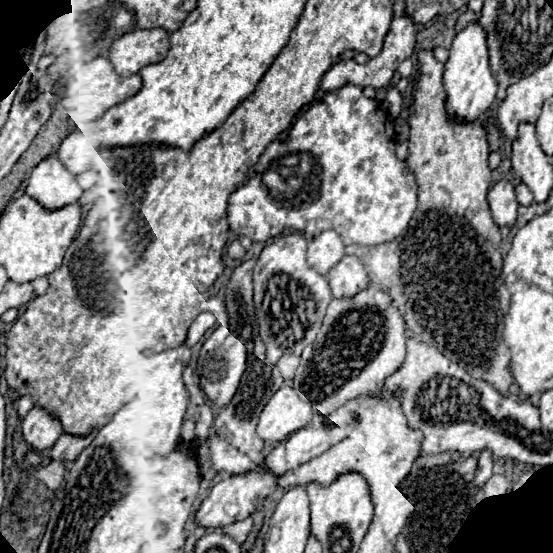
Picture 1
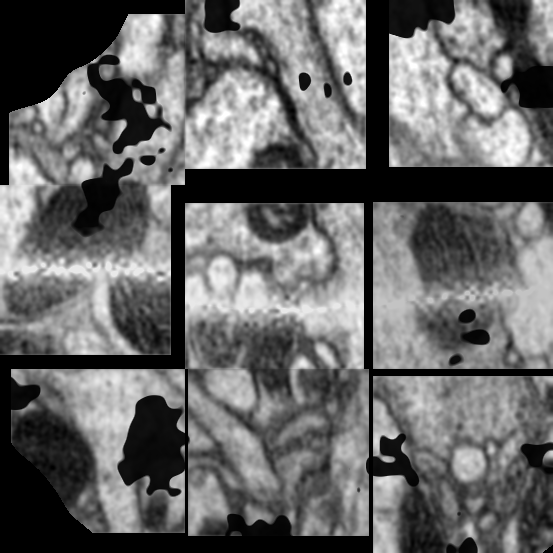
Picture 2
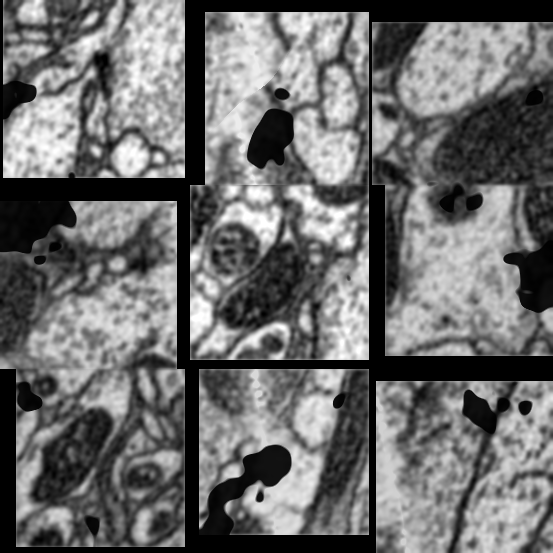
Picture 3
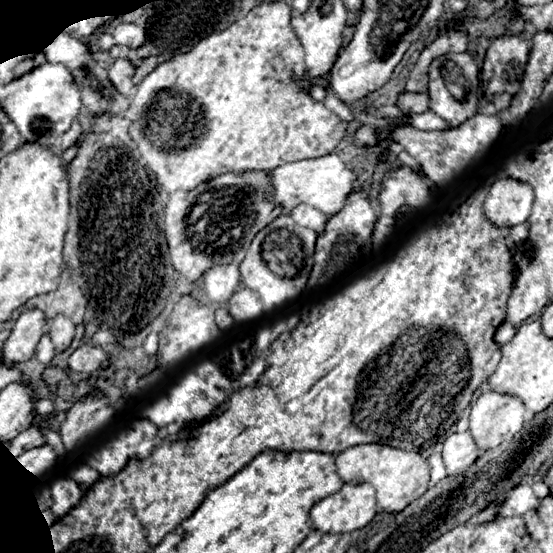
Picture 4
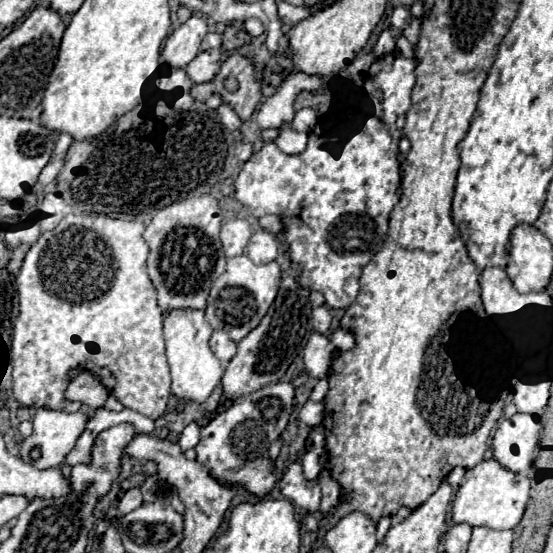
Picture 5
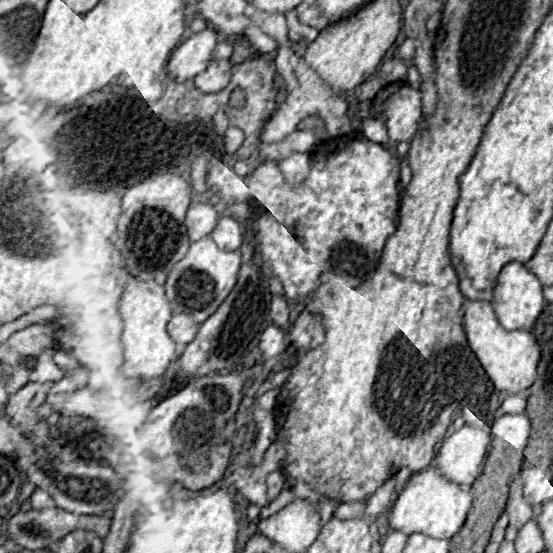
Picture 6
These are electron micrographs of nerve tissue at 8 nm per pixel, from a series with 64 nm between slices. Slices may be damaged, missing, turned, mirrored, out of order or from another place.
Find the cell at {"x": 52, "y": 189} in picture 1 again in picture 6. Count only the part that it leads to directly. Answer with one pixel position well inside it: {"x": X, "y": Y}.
{"x": 461, "y": 458}

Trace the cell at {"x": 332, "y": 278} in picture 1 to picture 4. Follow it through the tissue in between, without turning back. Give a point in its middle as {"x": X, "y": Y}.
{"x": 219, "y": 284}

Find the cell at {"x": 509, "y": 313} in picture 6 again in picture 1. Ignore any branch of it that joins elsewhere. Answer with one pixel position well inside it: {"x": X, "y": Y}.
{"x": 136, "y": 49}

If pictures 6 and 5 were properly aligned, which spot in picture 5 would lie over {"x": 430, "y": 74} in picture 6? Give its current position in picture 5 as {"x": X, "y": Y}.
{"x": 421, "y": 43}

